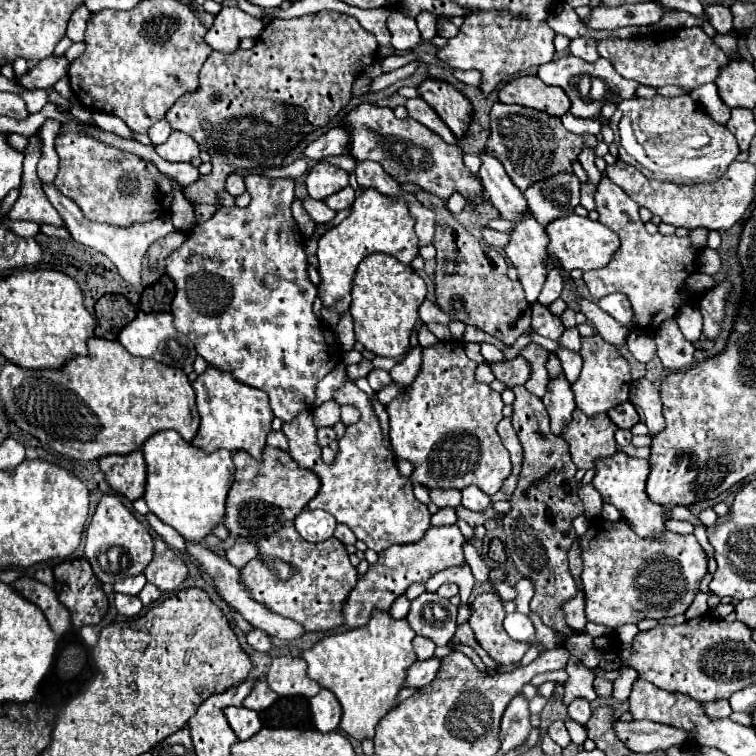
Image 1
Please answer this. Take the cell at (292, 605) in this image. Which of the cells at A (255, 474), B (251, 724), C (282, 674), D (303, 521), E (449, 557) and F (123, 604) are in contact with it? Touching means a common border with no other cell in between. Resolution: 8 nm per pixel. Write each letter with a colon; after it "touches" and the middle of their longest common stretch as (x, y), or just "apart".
A: touches (266, 536)
B: apart
C: apart
D: touches (307, 540)
E: touches (346, 600)
F: apart

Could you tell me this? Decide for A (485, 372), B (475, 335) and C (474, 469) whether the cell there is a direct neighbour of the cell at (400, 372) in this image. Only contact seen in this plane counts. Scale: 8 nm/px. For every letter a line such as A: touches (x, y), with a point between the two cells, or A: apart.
A: apart
B: apart
C: touches (418, 370)

